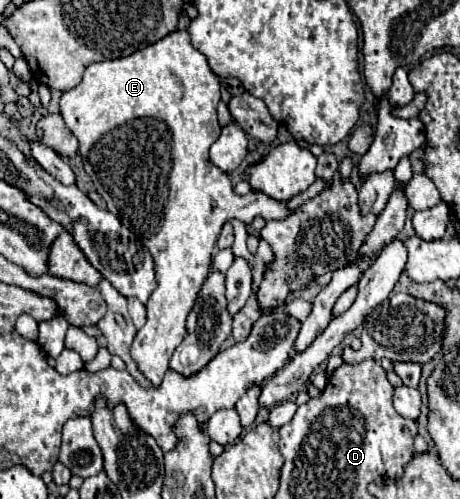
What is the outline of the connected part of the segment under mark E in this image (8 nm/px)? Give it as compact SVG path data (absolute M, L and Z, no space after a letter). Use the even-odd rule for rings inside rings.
M175 30L127 58L91 64L85 70L83 80L75 88L63 92L59 100L59 114L79 140L83 168L93 180L95 190L105 200L107 210L141 240L155 260L159 286L147 302L147 322L131 344L133 360L153 386L165 376L171 354L187 334L185 320L209 274L221 226L235 216L241 216L241 222L249 224L257 216L263 220L285 220L295 212L287 208L287 202L269 198L263 192L249 192L245 196L235 194L227 174L209 162L209 146L217 140L217 134L221 134L217 122L217 104L221 100L219 88L219 78L211 72L207 58L191 46L189 34L185 30Z

